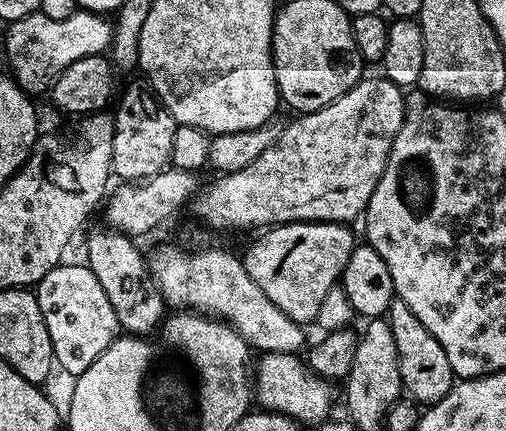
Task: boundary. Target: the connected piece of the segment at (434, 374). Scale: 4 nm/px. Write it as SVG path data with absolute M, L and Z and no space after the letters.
M396 298L391 303L386 319L391 321L393 342L397 342L397 362L406 395L423 406L430 406L445 398L445 394L449 394L451 387L456 384L457 377L449 366L449 358L441 342L437 342L437 338L433 338L433 334L421 326L417 314L413 314L413 310L409 310L409 306L405 306L401 299Z

